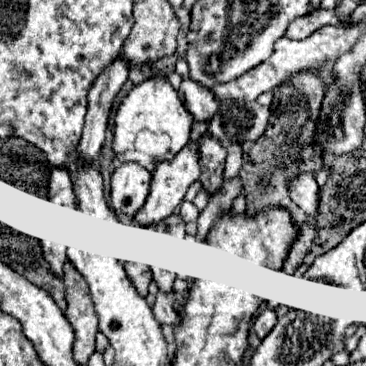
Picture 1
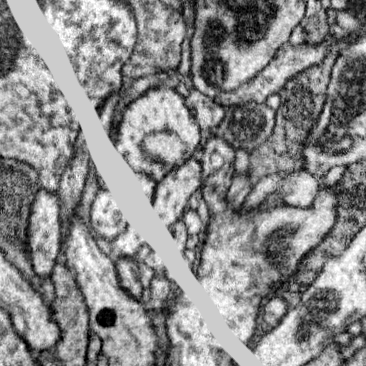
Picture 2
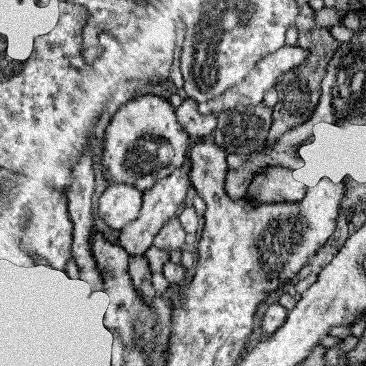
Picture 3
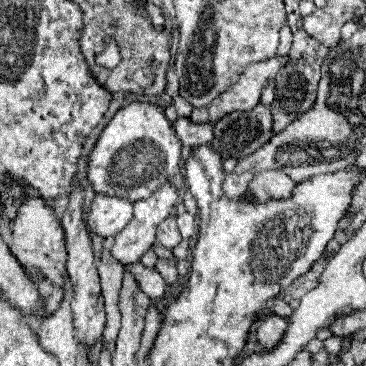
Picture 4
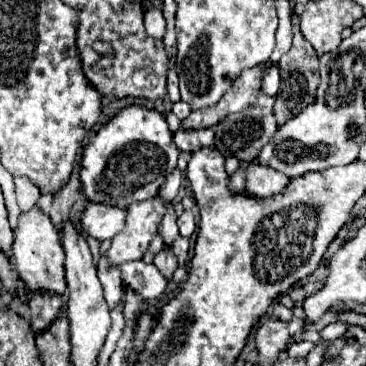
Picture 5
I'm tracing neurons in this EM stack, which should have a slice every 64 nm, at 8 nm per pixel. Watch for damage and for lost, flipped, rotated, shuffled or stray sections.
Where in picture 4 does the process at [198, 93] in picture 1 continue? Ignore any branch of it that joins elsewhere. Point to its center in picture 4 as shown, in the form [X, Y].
[191, 135]

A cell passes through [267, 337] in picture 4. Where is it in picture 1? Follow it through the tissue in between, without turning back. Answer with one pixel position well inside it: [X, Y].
[264, 325]

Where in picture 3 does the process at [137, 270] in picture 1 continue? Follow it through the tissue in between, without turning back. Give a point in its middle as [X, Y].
[139, 269]

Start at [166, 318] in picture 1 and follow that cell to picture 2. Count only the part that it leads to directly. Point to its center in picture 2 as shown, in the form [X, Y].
[160, 287]

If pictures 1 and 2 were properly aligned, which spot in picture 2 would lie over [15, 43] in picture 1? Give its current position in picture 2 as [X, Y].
[3, 65]

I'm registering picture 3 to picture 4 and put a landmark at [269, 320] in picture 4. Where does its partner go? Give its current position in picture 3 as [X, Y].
[273, 315]

